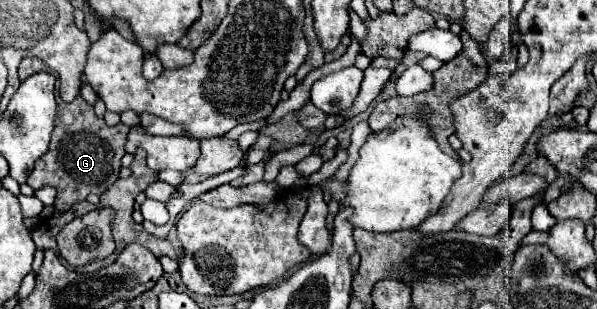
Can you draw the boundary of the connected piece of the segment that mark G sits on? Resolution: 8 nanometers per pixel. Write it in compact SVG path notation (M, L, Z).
M77 96L71 104L65 104L63 100L57 100L57 104L59 108L49 150L35 162L27 184L33 190L39 190L47 184L53 186L59 192L55 210L67 212L75 202L83 202L89 194L103 194L113 186L115 180L119 180L129 128L125 128L125 124L107 126L103 118L95 116L93 106L89 106L81 96Z

